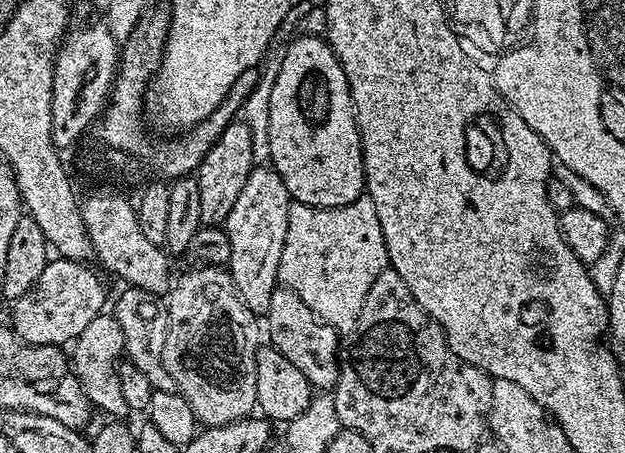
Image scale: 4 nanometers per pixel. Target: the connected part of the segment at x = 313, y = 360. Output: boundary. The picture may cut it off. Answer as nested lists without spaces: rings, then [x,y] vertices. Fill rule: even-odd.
[[[285,287],[275,288],[274,294],[268,299],[268,311],[264,315],[264,329],[265,332],[266,329],[270,332],[269,344],[273,345],[276,351],[280,351],[280,355],[284,355],[284,359],[290,360],[310,380],[310,384],[315,390],[333,390],[335,383],[338,382],[340,335],[331,325],[325,325],[312,311],[312,307],[308,307],[308,303],[304,303],[304,299],[300,299],[300,295],[296,295],[291,289]]]

